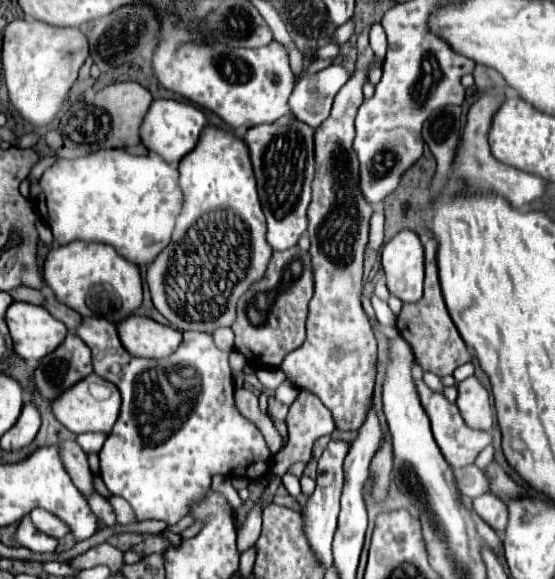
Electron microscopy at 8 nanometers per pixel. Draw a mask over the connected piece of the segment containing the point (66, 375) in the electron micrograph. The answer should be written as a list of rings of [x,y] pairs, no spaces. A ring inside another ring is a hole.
[[[68,334],[50,356],[44,356],[40,360],[34,372],[34,382],[38,392],[50,402],[62,390],[74,386],[90,372],[90,348],[76,334]]]

